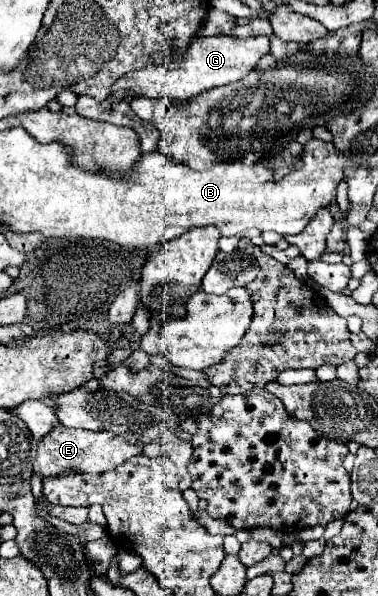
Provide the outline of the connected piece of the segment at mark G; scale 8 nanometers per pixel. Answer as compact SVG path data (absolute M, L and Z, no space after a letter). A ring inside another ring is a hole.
M198 37L192 41L188 51L182 59L170 63L170 65L150 65L142 71L132 71L122 75L112 91L138 91L140 97L168 97L168 99L190 99L192 95L198 95L206 89L228 85L238 79L242 79L248 71L254 69L258 59L270 51L268 37L250 37L250 39L238 39L238 37Z

